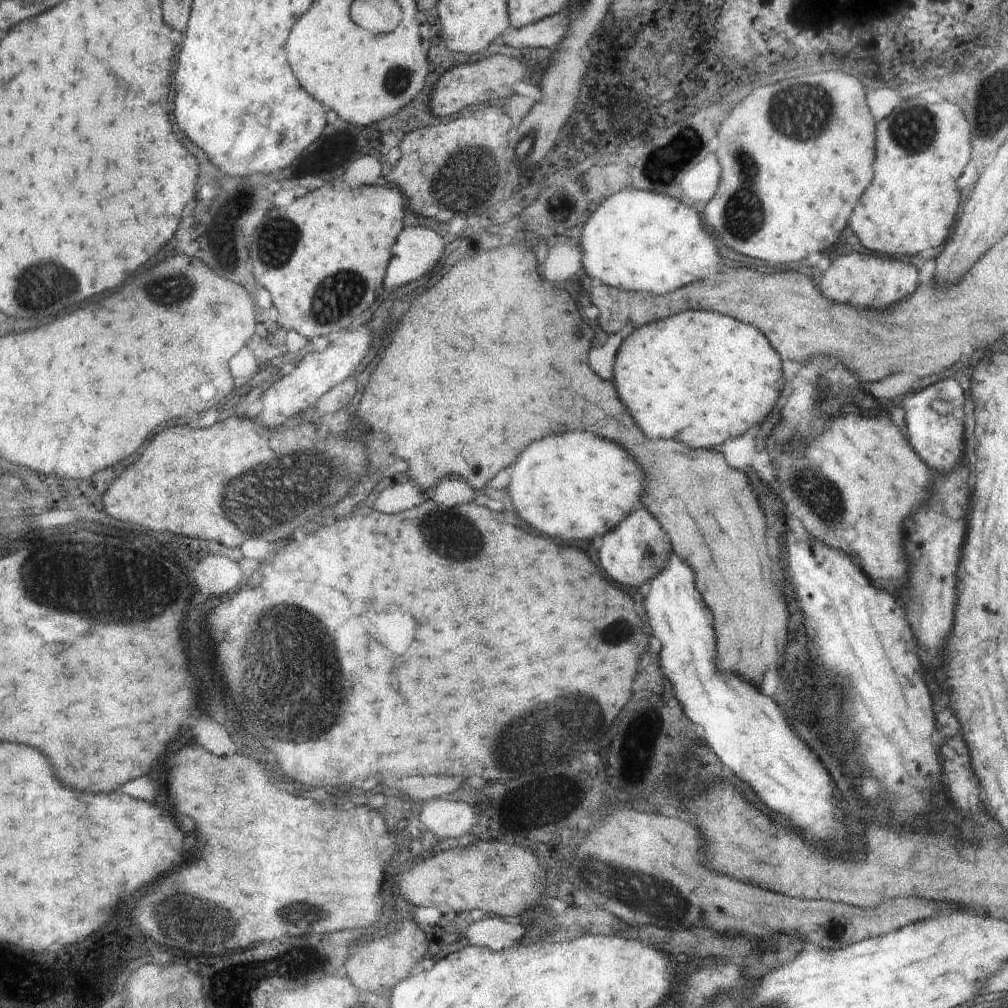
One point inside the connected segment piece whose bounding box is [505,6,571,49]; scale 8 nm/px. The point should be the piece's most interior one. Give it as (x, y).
(547, 32)

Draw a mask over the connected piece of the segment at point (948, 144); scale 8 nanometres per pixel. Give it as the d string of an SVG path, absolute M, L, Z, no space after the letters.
M922 98L902 102L888 118L876 124L876 166L874 180L858 200L850 228L860 238L862 246L890 256L912 256L928 248L940 246L948 238L948 228L954 224L960 192L956 180L970 162L970 132L964 112L952 102L928 104Z

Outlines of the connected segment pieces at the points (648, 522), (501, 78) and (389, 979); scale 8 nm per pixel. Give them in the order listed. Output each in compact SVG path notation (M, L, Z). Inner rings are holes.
M640 507L631 511L615 529L603 536L602 546L598 551L600 562L614 582L622 586L640 588L666 568L672 546L670 538L666 538L666 532L658 524L651 512Z
M490 55L473 63L461 63L443 72L436 81L434 95L430 99L431 111L437 117L452 116L454 112L486 100L510 97L516 82L531 81L530 70L522 61L507 55Z
M414 920L396 926L391 933L384 934L384 938L378 937L364 944L354 956L346 960L346 974L350 982L354 984L354 988L358 988L360 992L390 991L395 984L412 974L417 969L418 962L423 958L428 942L422 929Z

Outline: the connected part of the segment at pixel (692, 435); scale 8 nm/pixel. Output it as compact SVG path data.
M688 309L676 313L666 322L641 326L622 342L614 382L622 404L630 410L648 438L674 438L688 442L692 448L714 448L726 438L742 436L748 428L760 426L768 412L780 401L776 384L782 378L780 358L762 332L744 322L732 320L716 311Z

